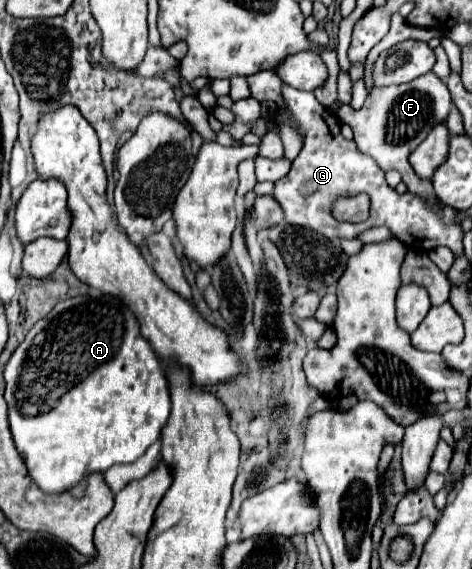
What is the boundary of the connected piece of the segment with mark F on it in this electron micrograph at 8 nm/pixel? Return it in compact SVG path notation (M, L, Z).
M429 71L423 77L417 77L409 83L375 89L369 93L365 105L359 111L355 111L349 105L343 105L337 111L337 115L343 123L347 123L353 129L355 143L361 153L373 157L383 171L389 171L389 169L399 171L407 189L417 197L421 197L433 213L441 215L443 205L435 199L431 181L417 179L417 175L413 173L413 167L409 165L409 153L429 135L429 131L437 123L447 119L449 105L451 105L451 95L447 85L435 73Z

